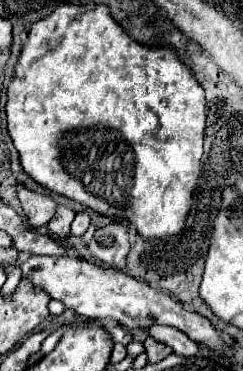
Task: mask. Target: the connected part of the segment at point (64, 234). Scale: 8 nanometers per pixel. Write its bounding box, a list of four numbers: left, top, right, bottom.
[47,206,75,242]

